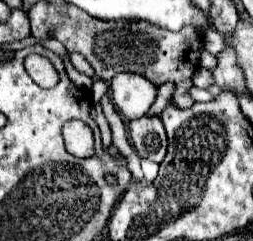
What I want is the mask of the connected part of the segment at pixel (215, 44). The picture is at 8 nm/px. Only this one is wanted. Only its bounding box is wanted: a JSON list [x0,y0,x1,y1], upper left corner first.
[204,29,224,54]

